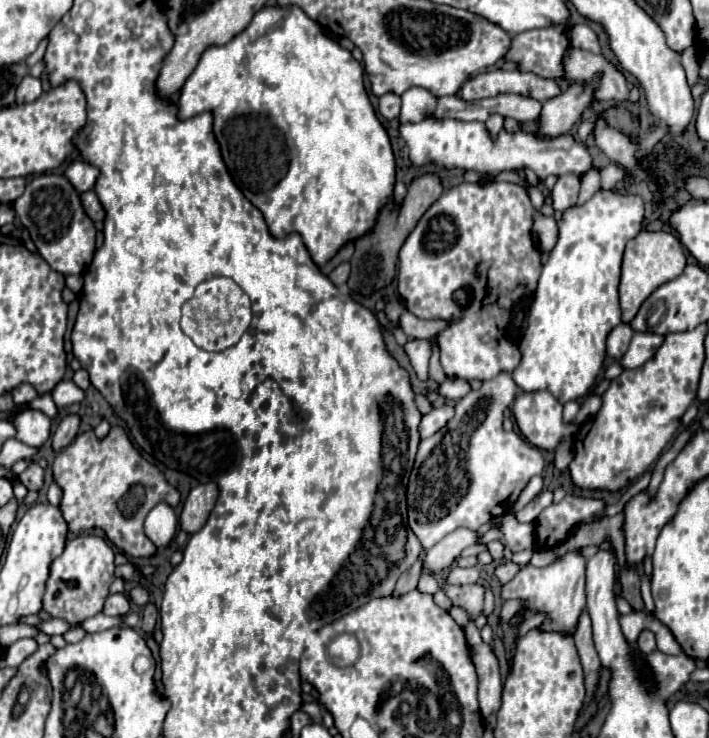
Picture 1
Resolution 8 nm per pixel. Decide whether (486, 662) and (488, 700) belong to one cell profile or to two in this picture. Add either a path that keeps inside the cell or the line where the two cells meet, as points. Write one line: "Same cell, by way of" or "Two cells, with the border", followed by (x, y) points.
Same cell, by way of (490, 685)

